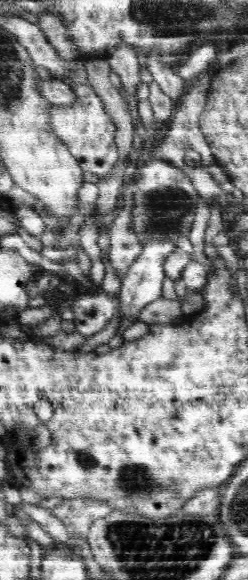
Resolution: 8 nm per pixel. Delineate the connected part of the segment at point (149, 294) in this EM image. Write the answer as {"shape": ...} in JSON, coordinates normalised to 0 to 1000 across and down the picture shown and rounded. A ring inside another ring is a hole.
{"shape":[[[681,410],[585,417],[569,438],[524,455],[520,472],[492,483],[480,507],[488,552],[556,543],[593,524],[653,514],[657,452],[710,429]]]}

